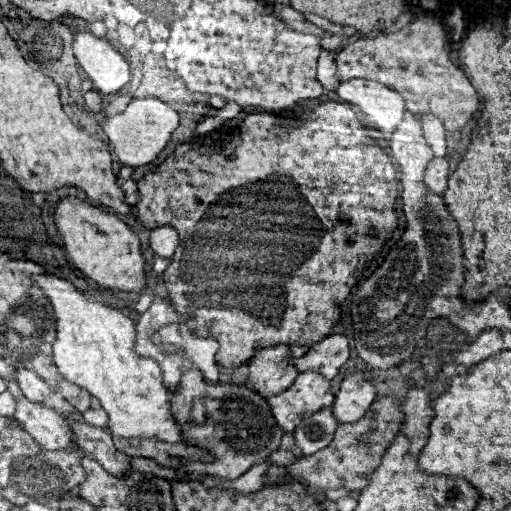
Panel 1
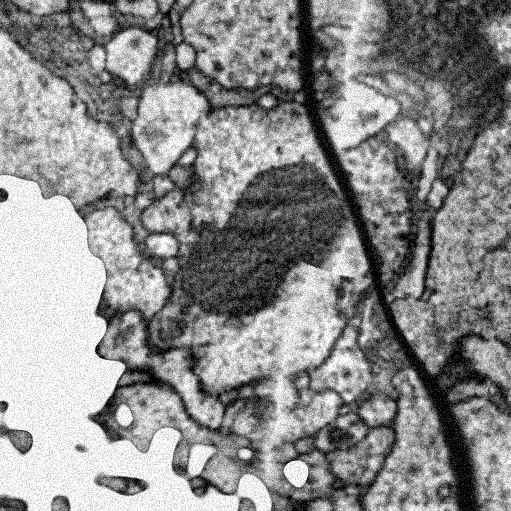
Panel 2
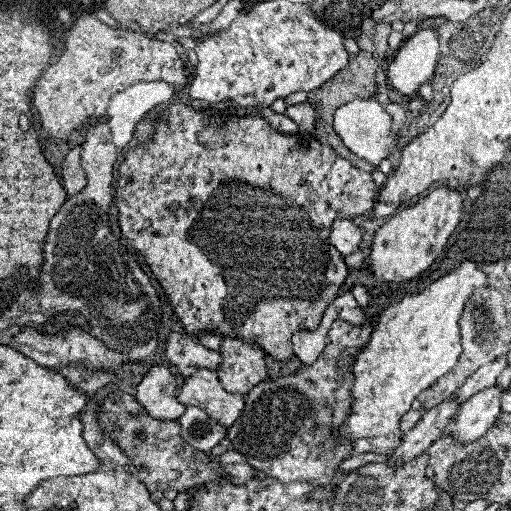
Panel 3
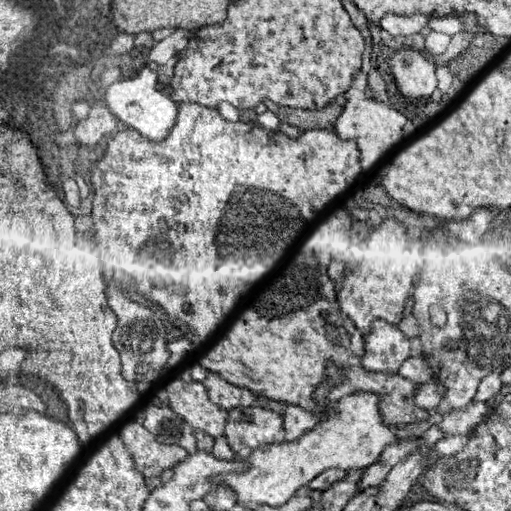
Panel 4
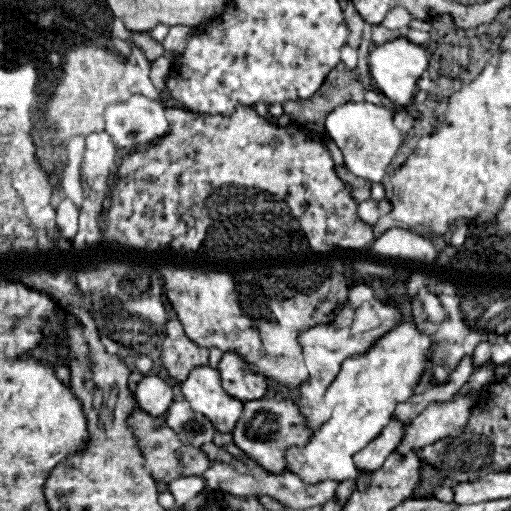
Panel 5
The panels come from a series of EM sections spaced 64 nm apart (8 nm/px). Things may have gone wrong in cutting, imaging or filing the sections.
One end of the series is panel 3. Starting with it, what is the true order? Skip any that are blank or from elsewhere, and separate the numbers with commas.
3, 1, 5, 2, 4

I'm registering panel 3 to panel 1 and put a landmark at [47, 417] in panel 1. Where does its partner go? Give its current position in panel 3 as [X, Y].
[463, 417]

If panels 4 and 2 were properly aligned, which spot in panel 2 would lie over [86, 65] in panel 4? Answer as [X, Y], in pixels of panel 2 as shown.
[416, 74]

